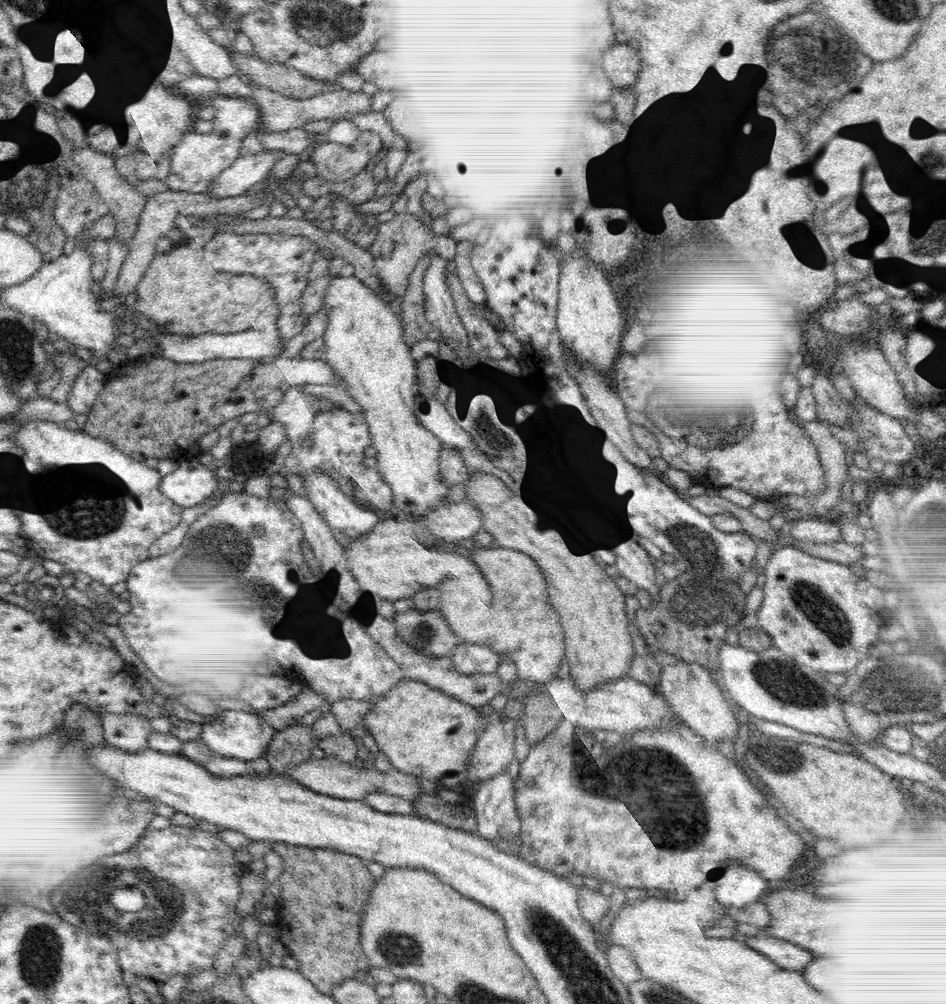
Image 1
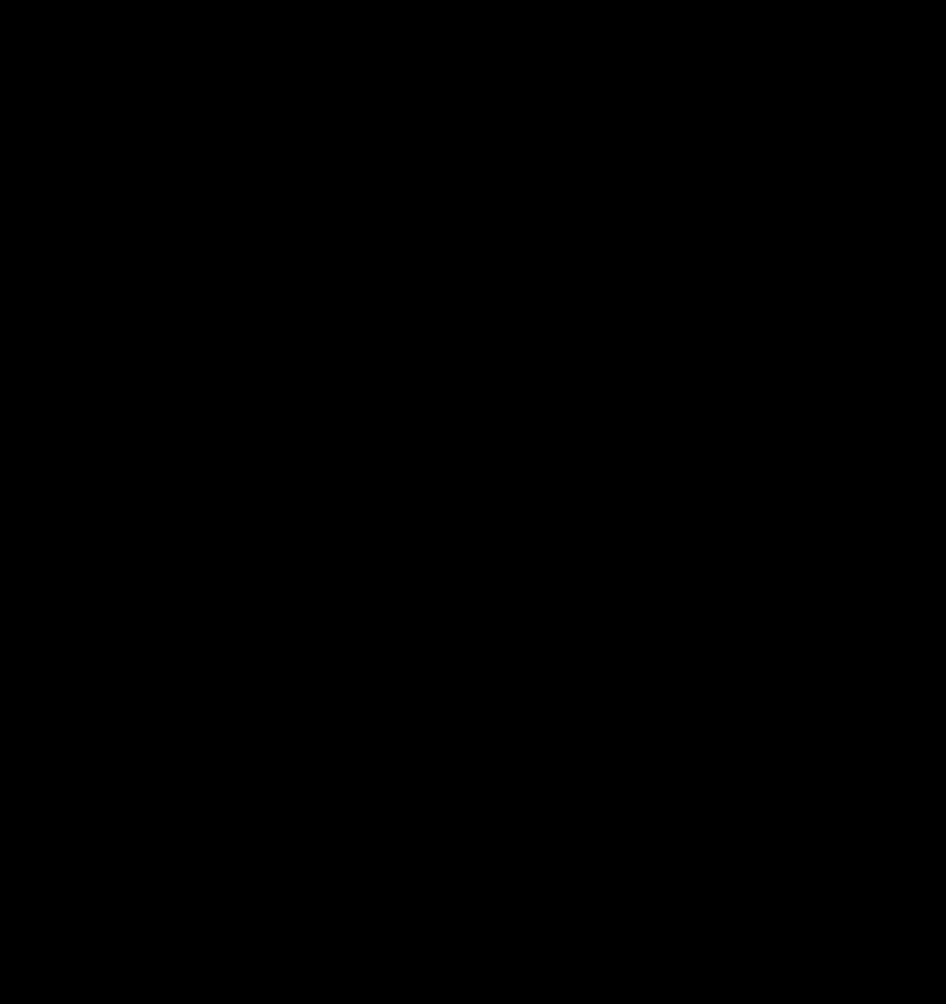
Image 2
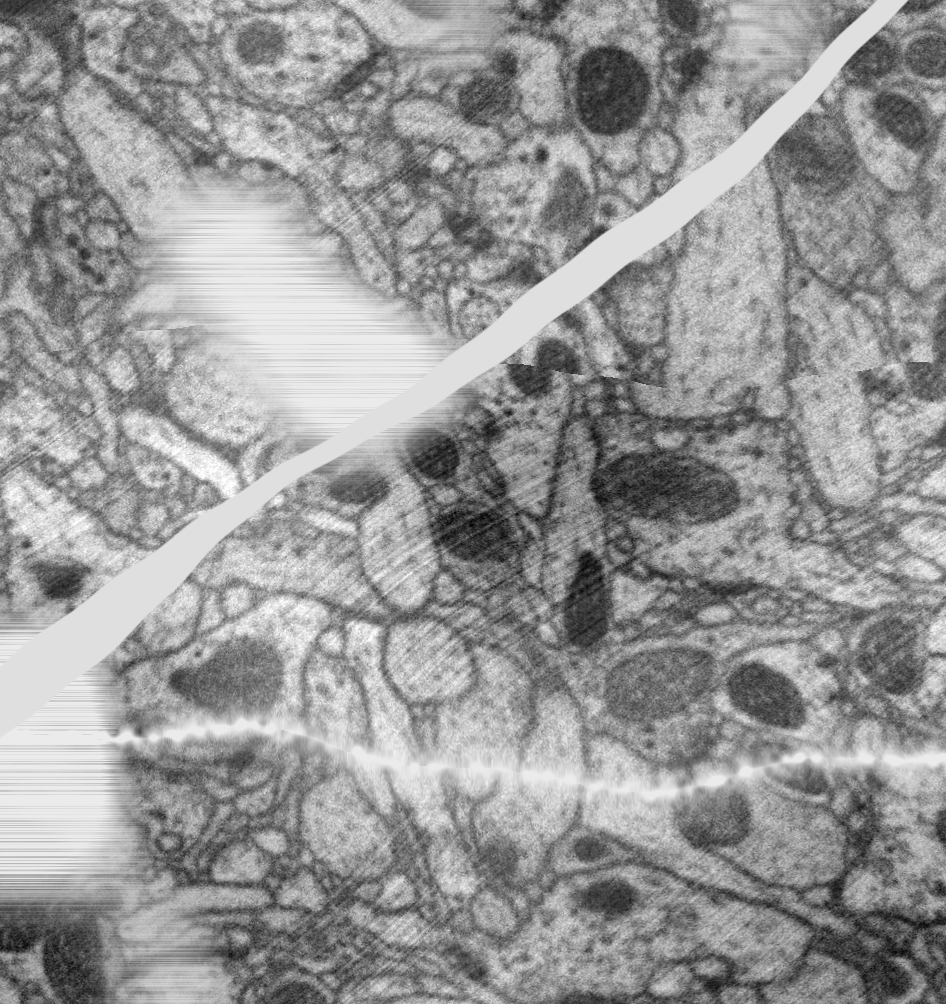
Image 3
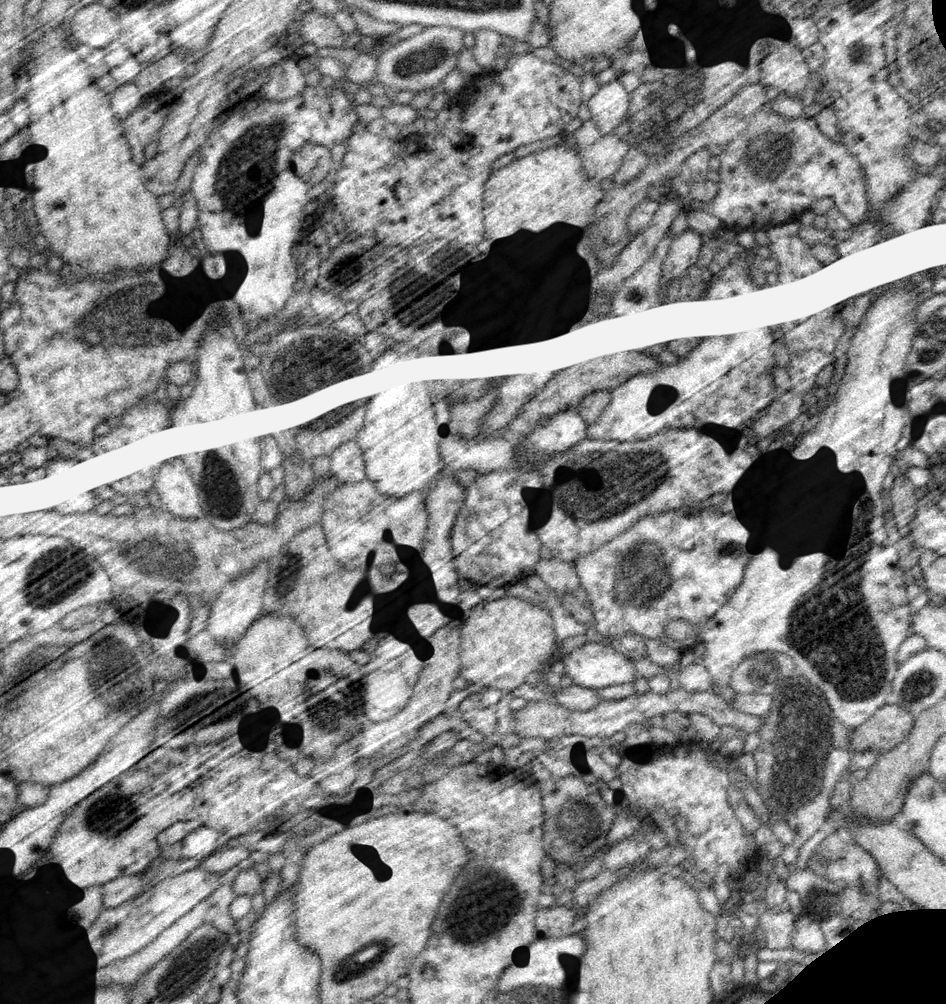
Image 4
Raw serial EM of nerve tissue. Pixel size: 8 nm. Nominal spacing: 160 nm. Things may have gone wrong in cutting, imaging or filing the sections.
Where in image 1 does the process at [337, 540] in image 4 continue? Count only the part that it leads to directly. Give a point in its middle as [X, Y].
[401, 555]

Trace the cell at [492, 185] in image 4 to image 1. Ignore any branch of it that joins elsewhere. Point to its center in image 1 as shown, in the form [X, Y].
[197, 287]

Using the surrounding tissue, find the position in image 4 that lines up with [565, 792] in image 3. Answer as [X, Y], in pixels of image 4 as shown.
[255, 655]

